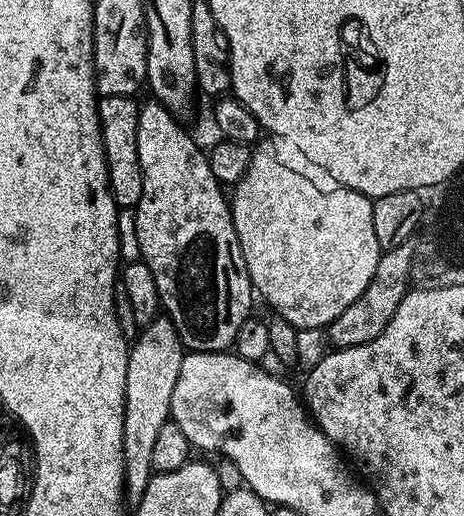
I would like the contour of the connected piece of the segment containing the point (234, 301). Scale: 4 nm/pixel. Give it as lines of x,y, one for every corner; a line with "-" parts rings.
155,100
145,101
138,112
138,164
142,164
142,200
134,208
136,211
136,223
138,224
138,248
140,249
140,261
145,262
154,272
154,284
158,284
158,296
163,313
178,328
178,336
182,340
185,351
188,352
221,352
227,351
235,343
238,336
238,328
242,328
244,321
253,313
252,298
254,291
252,281
246,272
246,260
242,256
242,248
238,244
238,232
234,232
234,220
229,199
224,198
225,187
210,172
208,155
200,146
180,127
181,119
172,111
166,109
161,102

